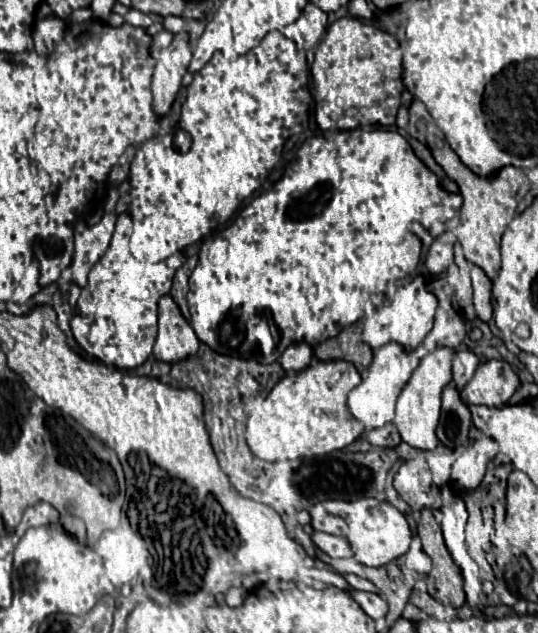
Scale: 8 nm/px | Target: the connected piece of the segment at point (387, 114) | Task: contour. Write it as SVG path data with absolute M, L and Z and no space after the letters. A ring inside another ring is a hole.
M347 16L334 21L326 35L322 37L315 51L314 61L310 65L311 92L316 101L316 121L324 131L350 131L358 127L390 127L396 121L396 113L402 97L402 49L394 35L385 29L361 18Z

